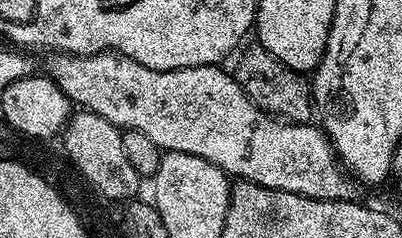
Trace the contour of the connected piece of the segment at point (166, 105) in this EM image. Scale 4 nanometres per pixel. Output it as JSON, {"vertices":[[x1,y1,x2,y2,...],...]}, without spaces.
{"vertices":[[52,51,45,57,48,58,44,61,43,72,66,94,73,106,102,115,102,119,114,123,121,131,142,131,142,135,154,139,162,151,198,155,224,170,229,178,253,181,267,189,323,201,354,201,361,196,361,186,346,172,323,128,312,123,285,121,258,109,246,91,242,91,235,76,229,70,227,73,224,67,195,65,174,71,158,71,142,67,142,63,111,51,85,54]]}

